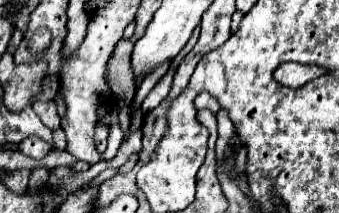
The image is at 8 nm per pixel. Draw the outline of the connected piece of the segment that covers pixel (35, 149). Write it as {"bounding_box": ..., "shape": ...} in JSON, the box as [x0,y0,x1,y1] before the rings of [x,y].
{"bounding_box":[20,137,50,159],"shape":[[[28,137],[28,139],[22,141],[20,149],[22,149],[22,155],[26,155],[26,157],[44,159],[48,155],[48,151],[50,151],[50,145],[44,143],[40,137]]]}

